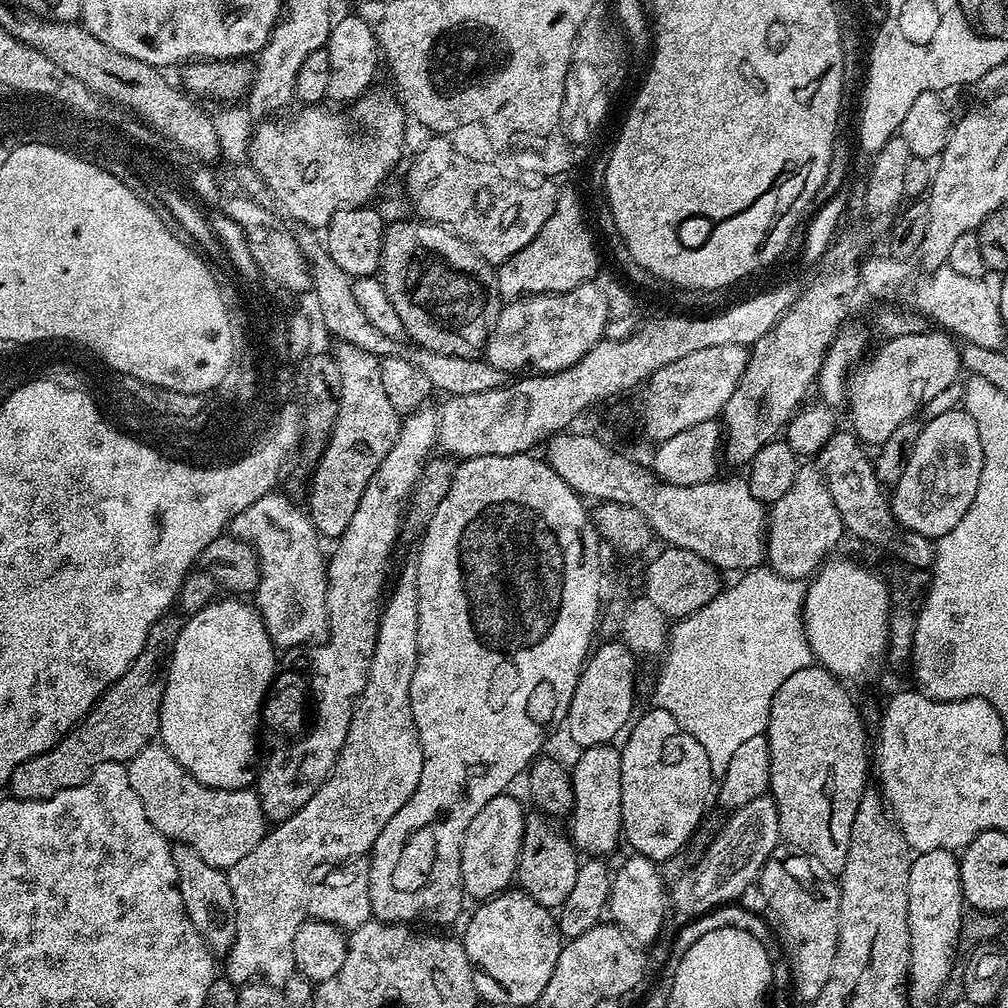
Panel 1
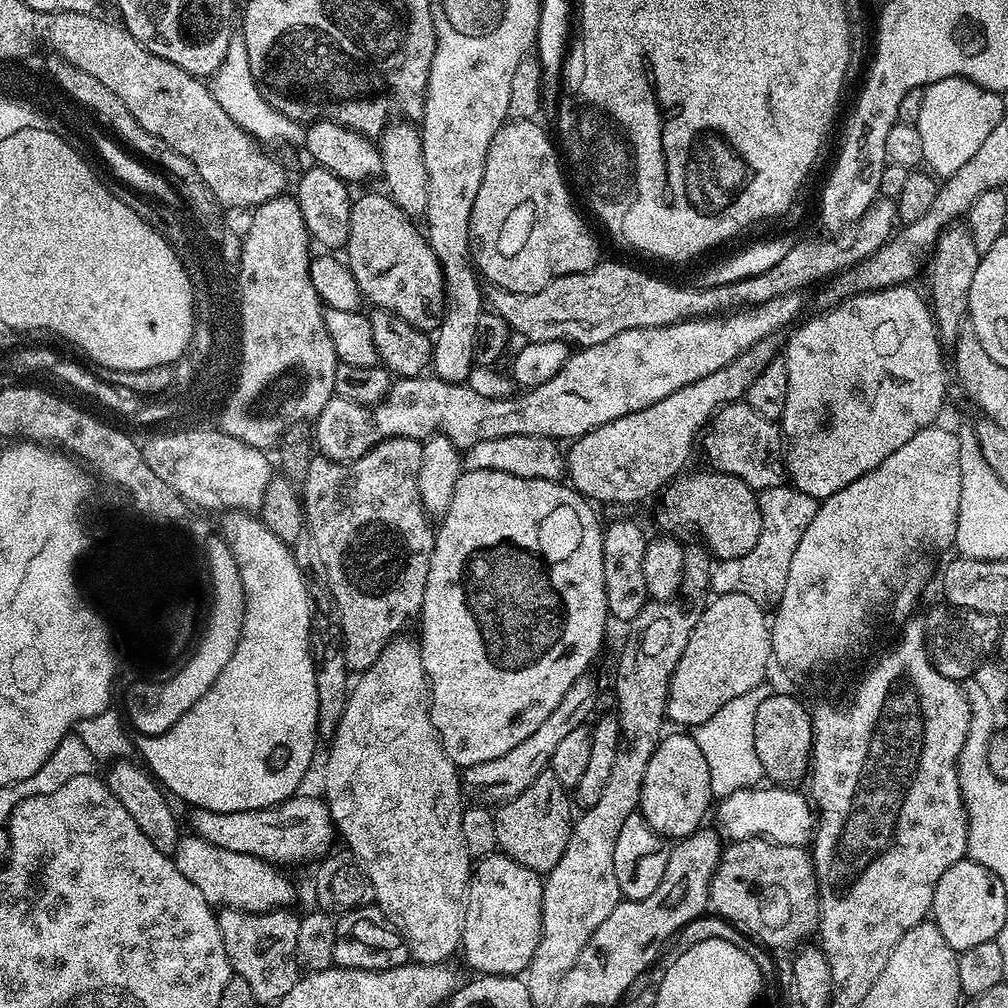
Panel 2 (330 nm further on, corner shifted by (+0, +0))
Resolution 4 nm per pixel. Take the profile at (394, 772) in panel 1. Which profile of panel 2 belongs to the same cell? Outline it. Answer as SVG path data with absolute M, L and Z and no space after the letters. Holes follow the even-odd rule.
M188 834L176 847L174 859L182 878L198 886L202 898L213 906L235 908L238 912L263 914L284 910L296 896L296 888L283 876L283 871L266 860L259 860L250 854L234 854L222 850L195 834Z

